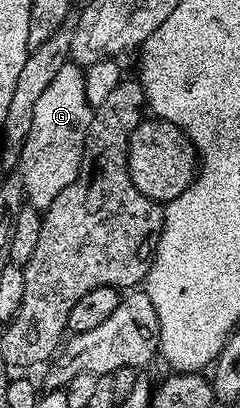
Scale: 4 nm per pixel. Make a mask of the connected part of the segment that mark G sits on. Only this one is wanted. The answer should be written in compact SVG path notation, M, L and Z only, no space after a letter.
M68 61L55 74L42 97L35 102L31 122L26 127L18 173L22 177L27 202L46 209L80 175L84 142L92 120L93 104L88 104L88 87L84 84L85 68Z

